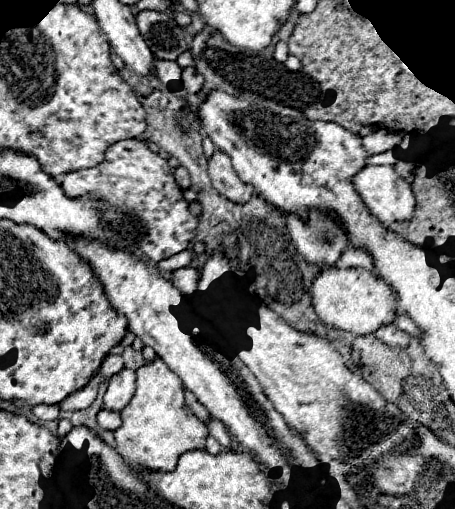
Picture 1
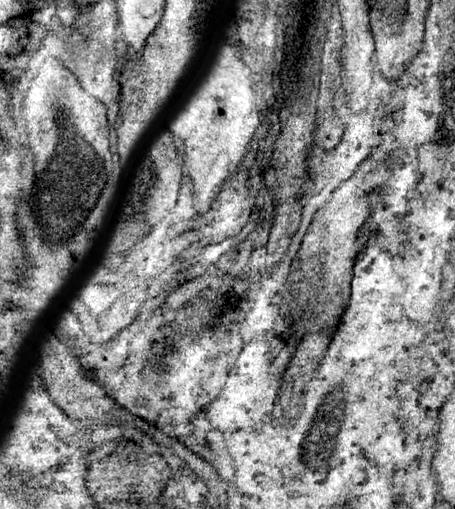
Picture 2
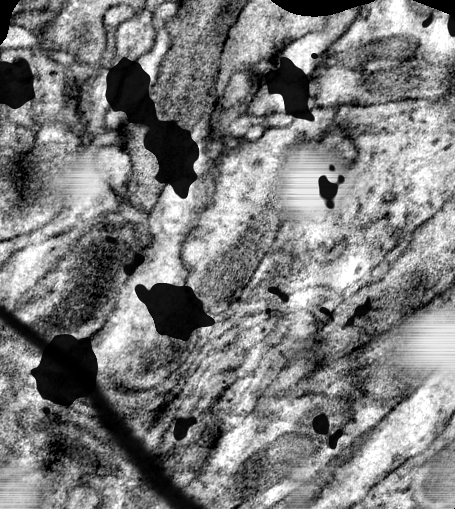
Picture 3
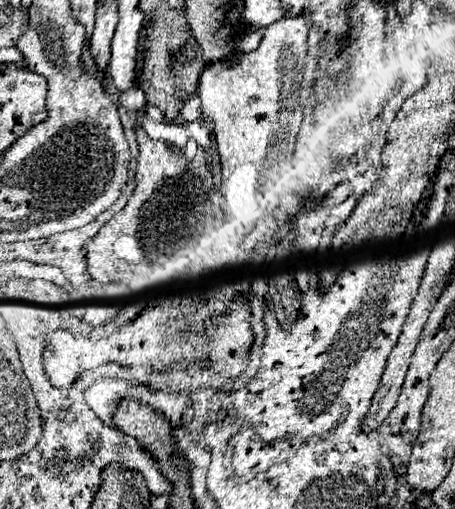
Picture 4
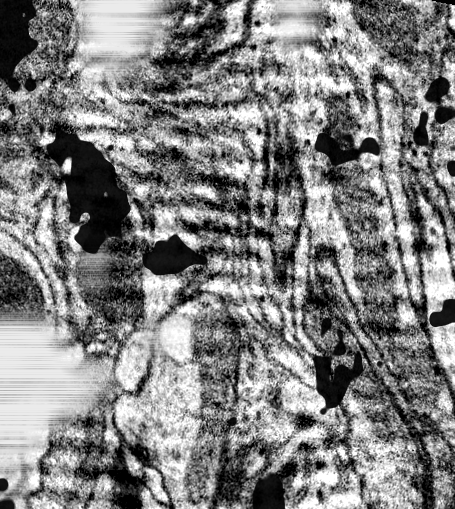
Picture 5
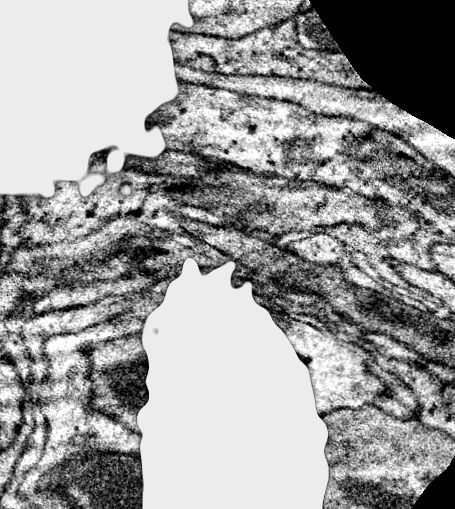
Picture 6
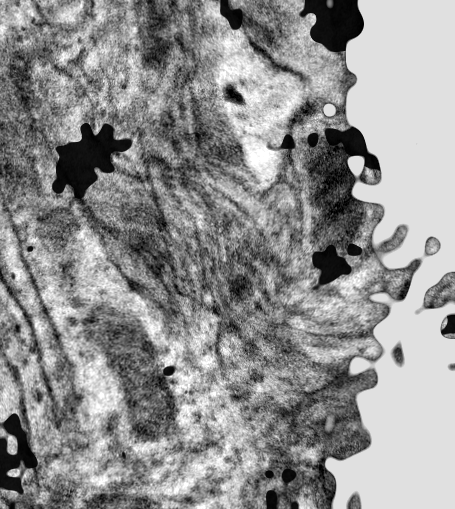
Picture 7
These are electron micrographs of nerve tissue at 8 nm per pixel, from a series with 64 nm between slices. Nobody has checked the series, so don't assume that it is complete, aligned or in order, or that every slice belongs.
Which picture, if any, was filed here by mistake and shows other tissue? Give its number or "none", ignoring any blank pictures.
1

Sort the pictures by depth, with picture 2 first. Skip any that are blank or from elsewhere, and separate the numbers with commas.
2, 6, 7, 4, 5, 3

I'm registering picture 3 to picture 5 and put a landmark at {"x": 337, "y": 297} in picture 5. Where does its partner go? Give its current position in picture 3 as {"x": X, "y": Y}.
{"x": 299, "y": 382}

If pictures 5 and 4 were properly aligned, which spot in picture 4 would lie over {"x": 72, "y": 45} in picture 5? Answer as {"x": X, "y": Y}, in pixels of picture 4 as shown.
{"x": 44, "y": 415}

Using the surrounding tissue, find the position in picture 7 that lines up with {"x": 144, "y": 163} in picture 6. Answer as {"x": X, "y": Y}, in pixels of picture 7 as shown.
{"x": 176, "y": 320}

